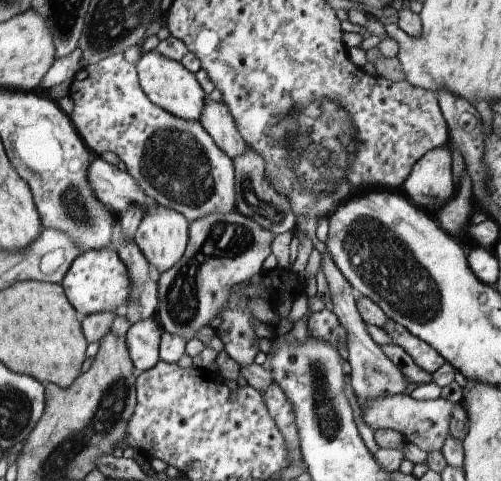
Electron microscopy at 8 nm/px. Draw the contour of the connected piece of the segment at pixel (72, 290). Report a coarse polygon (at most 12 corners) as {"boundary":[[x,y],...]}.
{"boundary":[[109,247],[81,253],[62,286],[86,316],[122,312],[132,277]]}

